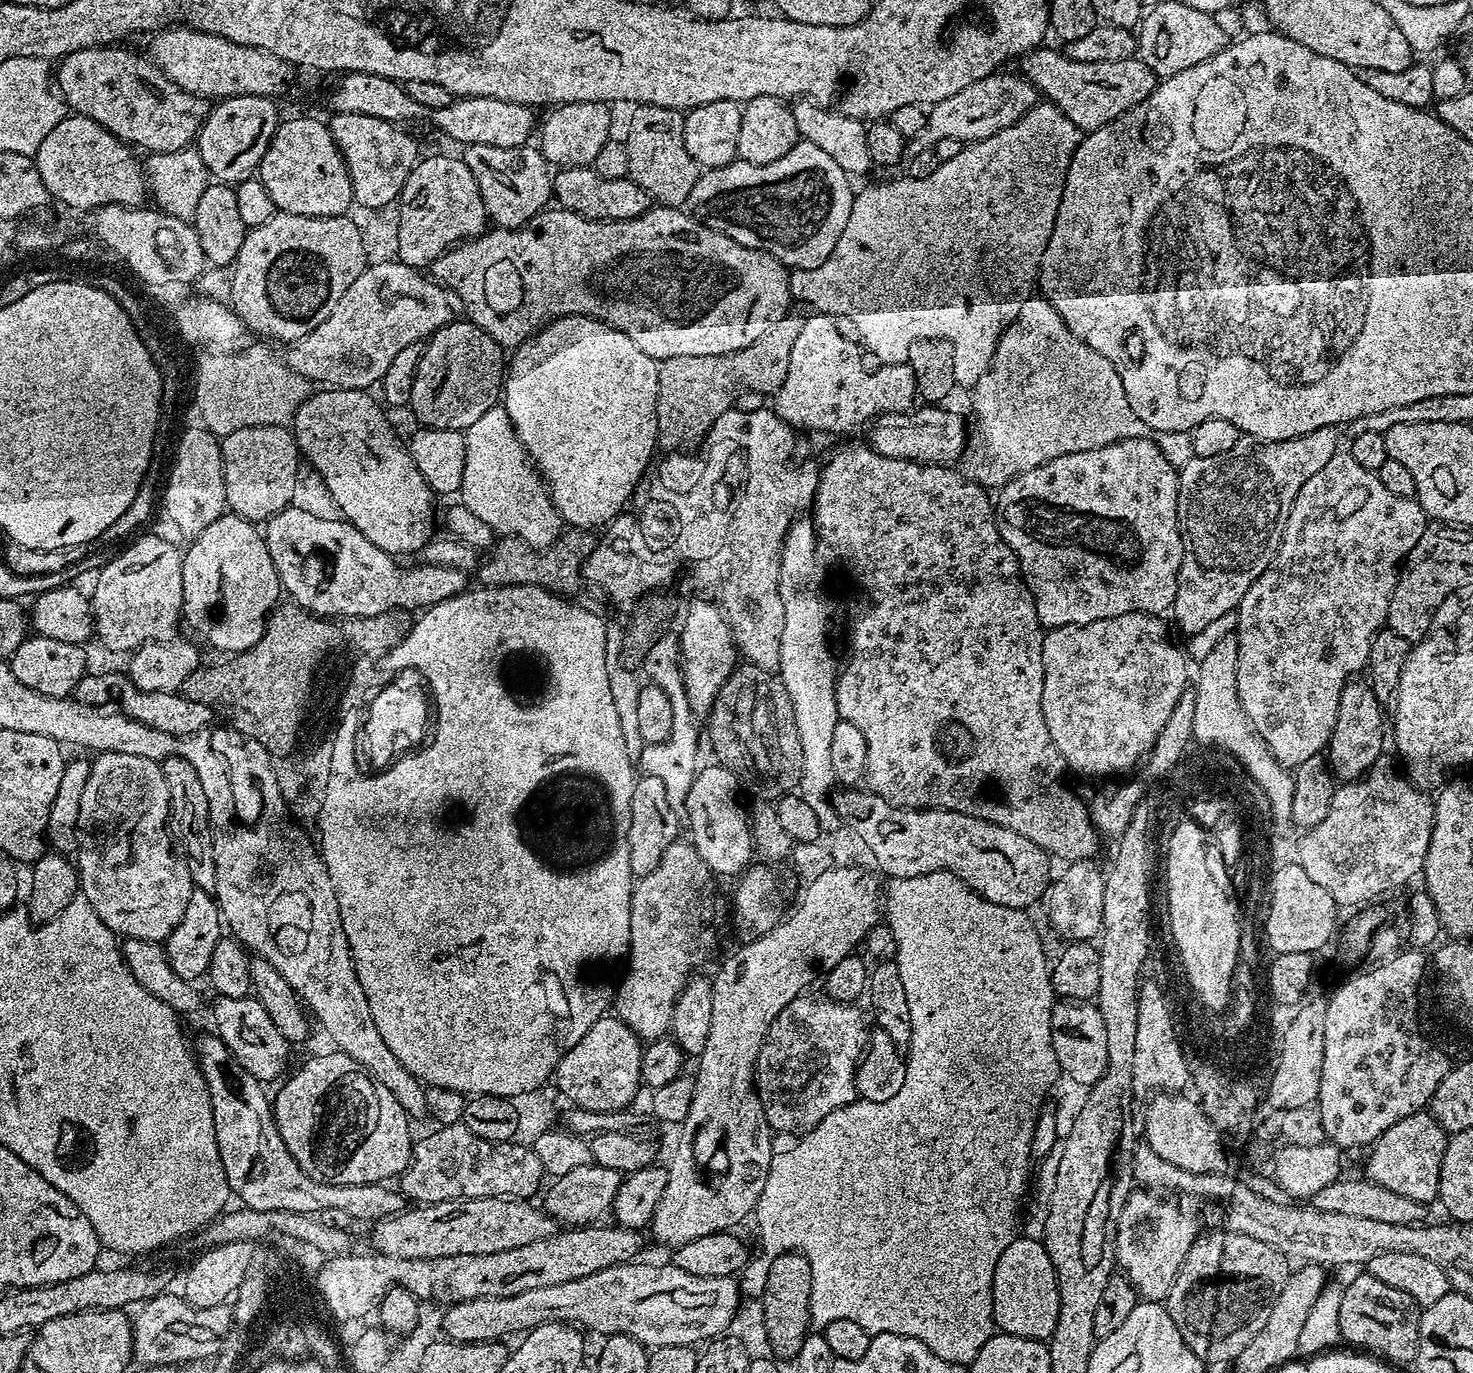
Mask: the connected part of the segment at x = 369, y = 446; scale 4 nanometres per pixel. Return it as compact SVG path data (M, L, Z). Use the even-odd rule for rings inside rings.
M333 388L331 390L316 390L309 395L307 400L300 403L300 408L296 411L295 416L290 421L290 431L296 438L296 446L300 450L301 457L305 461L312 463L311 471L320 477L322 483L325 484L333 502L336 503L339 515L347 520L349 524L353 524L360 533L370 542L374 542L374 546L378 546L384 552L388 552L394 558L404 558L407 552L418 554L433 539L432 527L438 524L438 512L436 516L436 504L432 487L422 478L422 474L418 474L418 466L414 466L414 458L409 454L407 447L396 437L397 429L388 421L387 413L382 409L381 403L371 391L362 388Z

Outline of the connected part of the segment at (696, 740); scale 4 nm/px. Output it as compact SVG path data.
M666 634L654 642L650 654L646 654L644 659L643 675L648 675L647 679L651 683L661 687L666 692L666 697L670 700L671 713L673 715L673 729L670 730L668 740L662 744L646 744L648 752L640 751L639 767L643 775L659 778L662 787L666 789L666 798L670 802L670 810L677 814L683 813L686 794L689 793L692 785L692 777L698 771L696 755L700 752L700 740L702 744L702 732L696 729L698 718L692 712L690 702L686 698L684 689L684 675L680 669L680 637L676 634Z

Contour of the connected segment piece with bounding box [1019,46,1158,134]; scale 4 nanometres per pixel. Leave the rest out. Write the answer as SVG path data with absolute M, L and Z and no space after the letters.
M1041 46L1027 53L1026 58L1019 61L1019 71L1032 83L1037 93L1047 103L1054 105L1074 122L1074 126L1080 128L1081 133L1087 134L1098 130L1104 124L1111 124L1117 120L1123 112L1129 112L1131 108L1138 108L1143 100L1156 89L1158 77L1150 66L1146 66L1138 58L1119 60L1118 62L1074 62L1069 60L1063 51L1055 52L1049 46Z

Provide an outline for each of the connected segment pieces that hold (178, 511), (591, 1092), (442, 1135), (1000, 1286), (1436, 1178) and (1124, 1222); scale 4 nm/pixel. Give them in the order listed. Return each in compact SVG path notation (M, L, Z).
M195 427L179 438L174 450L168 482L165 490L164 487L162 490L162 508L164 504L169 520L186 540L191 540L200 534L210 526L210 523L225 515L227 509L221 443L207 429Z
M605 1014L601 1020L594 1022L590 1030L586 1030L586 1038L578 1042L571 1050L560 1057L554 1073L554 1084L561 1097L568 1099L569 1105L585 1108L588 1111L610 1112L618 1111L631 1105L637 1098L636 1091L642 1088L640 1071L644 1050L642 1040L639 1040L637 1029L623 1024L619 1016Z
M464 1123L437 1127L437 1132L415 1141L412 1150L412 1161L408 1163L405 1172L398 1177L399 1191L403 1192L409 1201L417 1205L437 1204L443 1200L469 1200L470 1198L486 1198L487 1196L513 1196L516 1200L527 1200L535 1197L540 1183L546 1180L542 1162L538 1158L535 1147L518 1145L508 1141L486 1141L478 1138L473 1131L468 1130Z
M1021 1235L1006 1251L1002 1258L998 1258L998 1266L994 1266L994 1286L992 1287L992 1305L994 1306L993 1325L1003 1335L1021 1336L1047 1342L1054 1334L1054 1326L1058 1326L1058 1282L1055 1278L1054 1265L1050 1262L1050 1256L1039 1240L1031 1240L1028 1236Z
M1428 1110L1402 1118L1402 1122L1394 1122L1394 1126L1390 1126L1390 1130L1383 1132L1371 1145L1367 1179L1414 1202L1435 1205L1440 1195L1442 1158L1446 1154L1448 1137L1449 1133Z
M1133 1190L1117 1222L1115 1263L1136 1287L1137 1297L1148 1302L1167 1301L1178 1270L1198 1235L1195 1218L1187 1216L1172 1200L1152 1190Z

